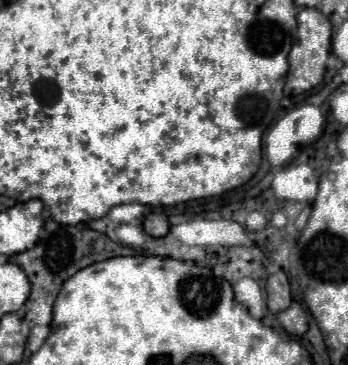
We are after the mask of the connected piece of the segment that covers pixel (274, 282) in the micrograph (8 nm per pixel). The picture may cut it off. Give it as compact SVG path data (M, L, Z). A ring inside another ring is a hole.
M282 270L268 276L266 292L268 292L268 310L272 314L278 314L278 312L286 310L292 304L290 284L288 284L288 278L286 278L286 274Z

